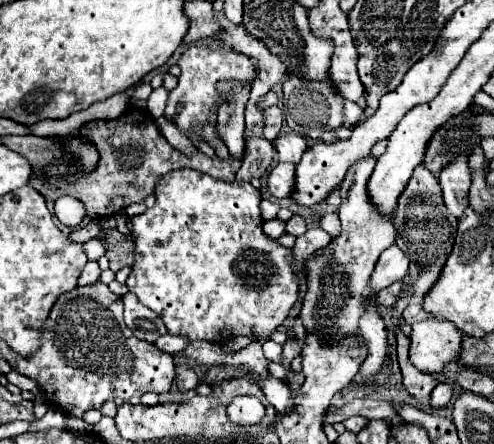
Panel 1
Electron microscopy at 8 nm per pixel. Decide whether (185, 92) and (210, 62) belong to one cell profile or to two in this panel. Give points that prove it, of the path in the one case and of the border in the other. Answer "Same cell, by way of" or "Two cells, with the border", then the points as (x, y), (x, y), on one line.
Same cell, by way of (202, 82)

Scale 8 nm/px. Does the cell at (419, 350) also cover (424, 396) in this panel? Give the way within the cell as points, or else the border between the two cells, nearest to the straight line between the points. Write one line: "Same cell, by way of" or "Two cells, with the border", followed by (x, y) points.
Two cells, with the border (410, 337), (411, 343), (409, 348), (409, 358), (410, 361), (414, 364), (414, 367), (416, 367), (416, 369), (419, 369), (422, 373), (436, 376)

